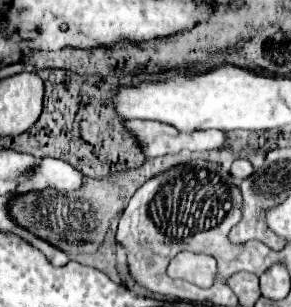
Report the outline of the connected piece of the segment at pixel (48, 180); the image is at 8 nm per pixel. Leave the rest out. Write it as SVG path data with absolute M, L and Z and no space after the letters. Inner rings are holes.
M44 157L38 167L28 171L28 179L22 181L16 191L26 193L26 191L42 191L44 187L52 187L58 191L70 191L78 189L82 185L82 173L76 171L72 165L60 159Z

